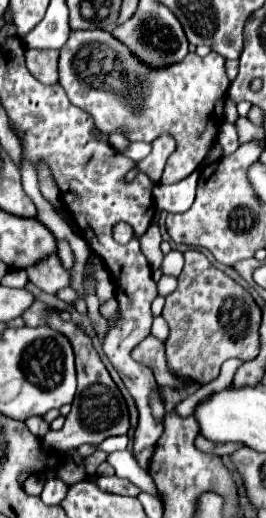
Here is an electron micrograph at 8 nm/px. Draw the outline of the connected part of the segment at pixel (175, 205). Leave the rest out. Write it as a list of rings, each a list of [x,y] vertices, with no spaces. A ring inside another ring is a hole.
[[[198,173],[188,175],[176,185],[154,185],[154,203],[159,211],[169,213],[183,213],[187,211],[194,201]]]

